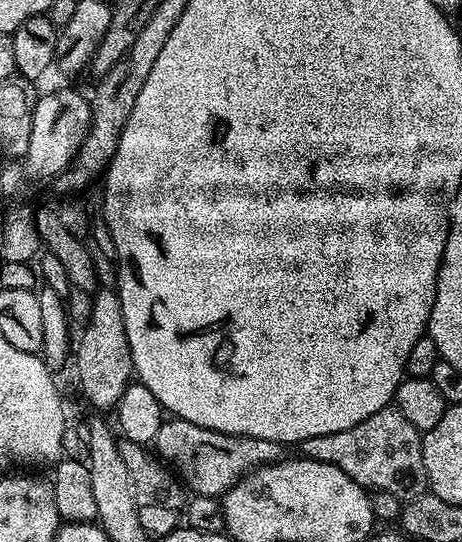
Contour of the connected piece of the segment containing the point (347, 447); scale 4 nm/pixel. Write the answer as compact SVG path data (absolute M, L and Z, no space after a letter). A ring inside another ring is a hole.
M396 406L375 410L371 418L351 426L351 430L339 430L339 434L319 434L302 440L299 452L312 460L339 466L347 478L366 490L390 492L398 498L416 498L426 491L429 479L423 466L421 453L422 433L418 432Z

